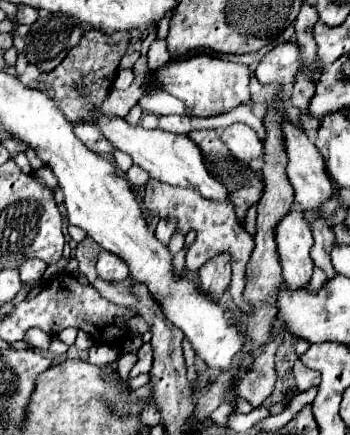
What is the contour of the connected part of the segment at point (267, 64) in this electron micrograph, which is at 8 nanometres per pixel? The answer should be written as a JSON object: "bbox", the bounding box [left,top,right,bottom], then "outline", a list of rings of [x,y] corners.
{"bbox":[254,43,300,85],"outline":[[[282,43],[274,47],[256,67],[254,75],[262,85],[288,85],[292,83],[300,65],[296,43]]]}

